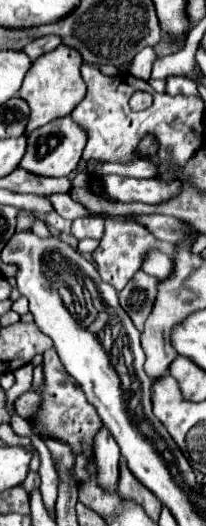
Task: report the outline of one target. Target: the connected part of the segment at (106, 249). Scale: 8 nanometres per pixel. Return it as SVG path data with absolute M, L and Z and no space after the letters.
M106 220L106 232L100 240L100 246L92 252L92 260L94 260L100 276L120 292L128 284L128 280L140 270L140 256L144 256L144 252L148 252L148 248L160 248L162 252L168 252L168 256L172 256L176 246L160 244L142 224Z

